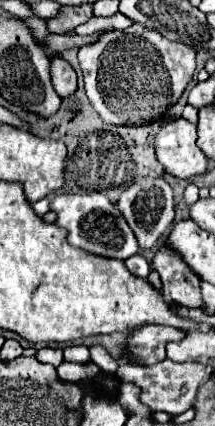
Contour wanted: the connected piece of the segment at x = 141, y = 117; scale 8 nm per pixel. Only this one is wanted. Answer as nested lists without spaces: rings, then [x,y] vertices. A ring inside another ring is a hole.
[[[133,24],[131,28],[127,28],[123,36],[119,36],[119,30],[113,30],[101,36],[97,44],[83,46],[79,50],[79,62],[85,76],[87,98],[107,124],[139,126],[163,118],[169,112],[169,108],[181,98],[195,74],[195,50],[191,46],[183,42],[171,42],[163,38],[159,32],[145,28],[141,24]]]

